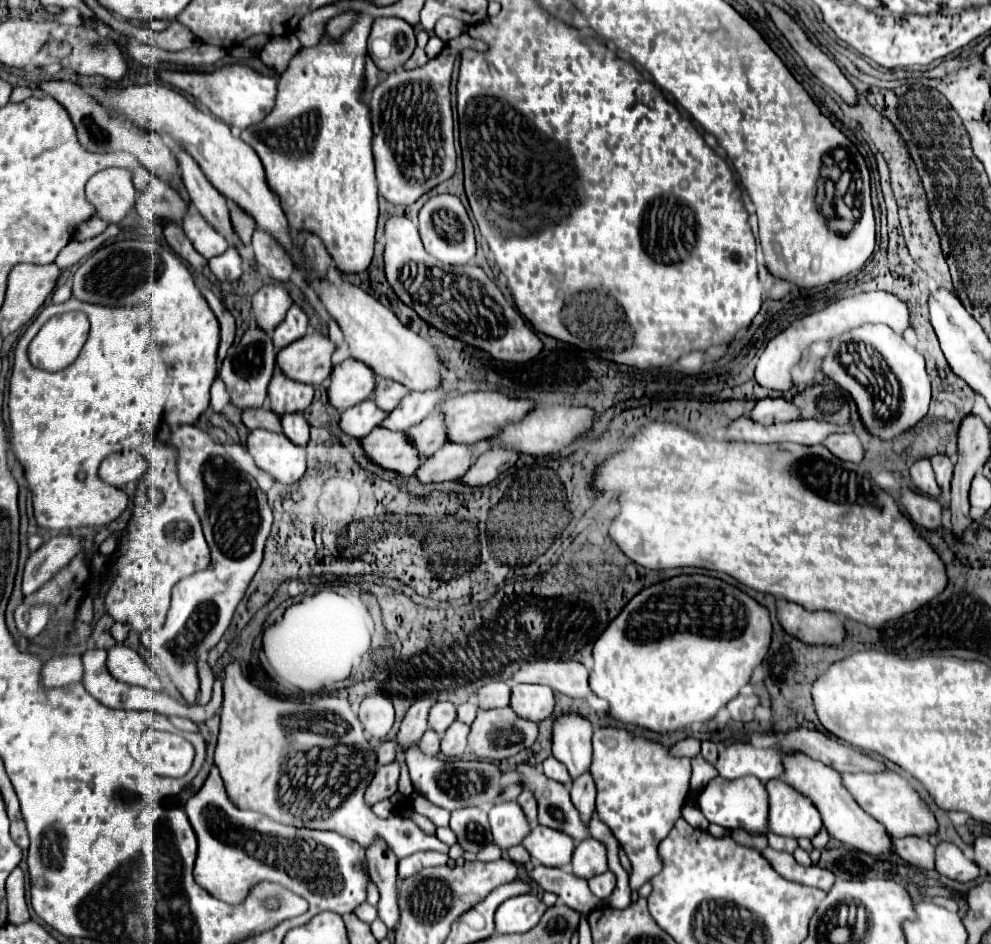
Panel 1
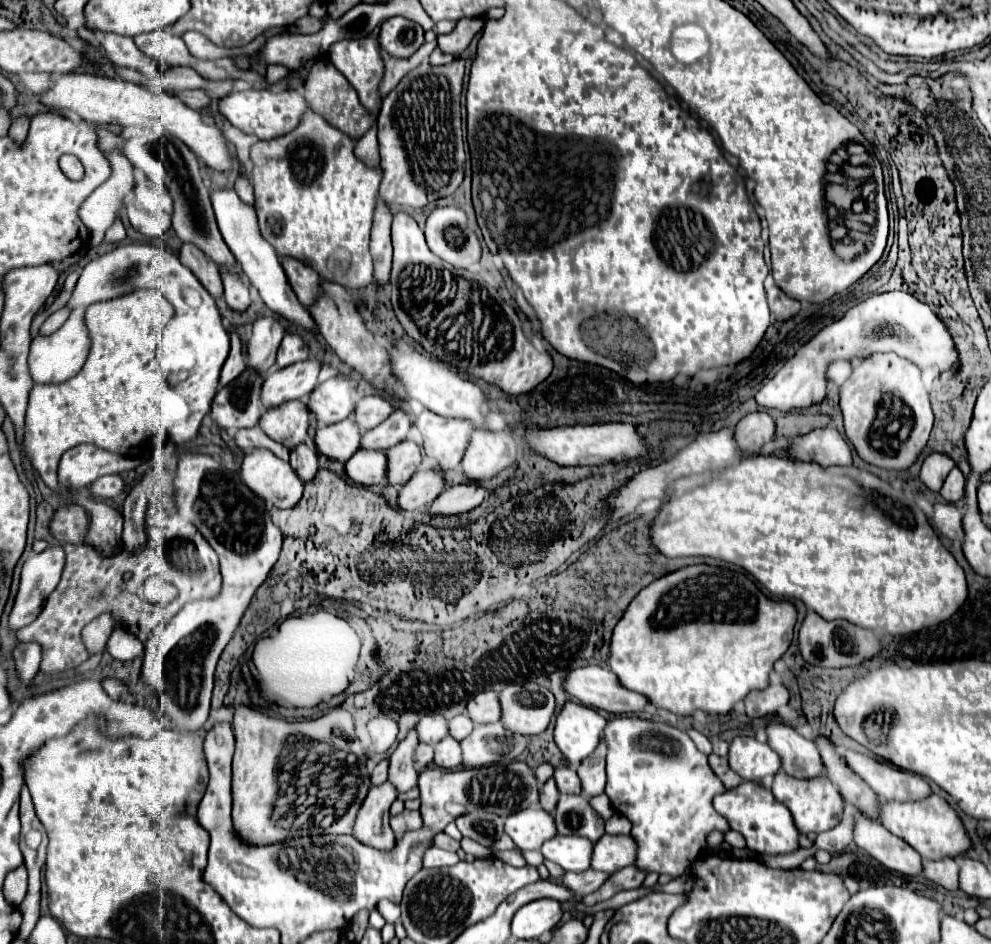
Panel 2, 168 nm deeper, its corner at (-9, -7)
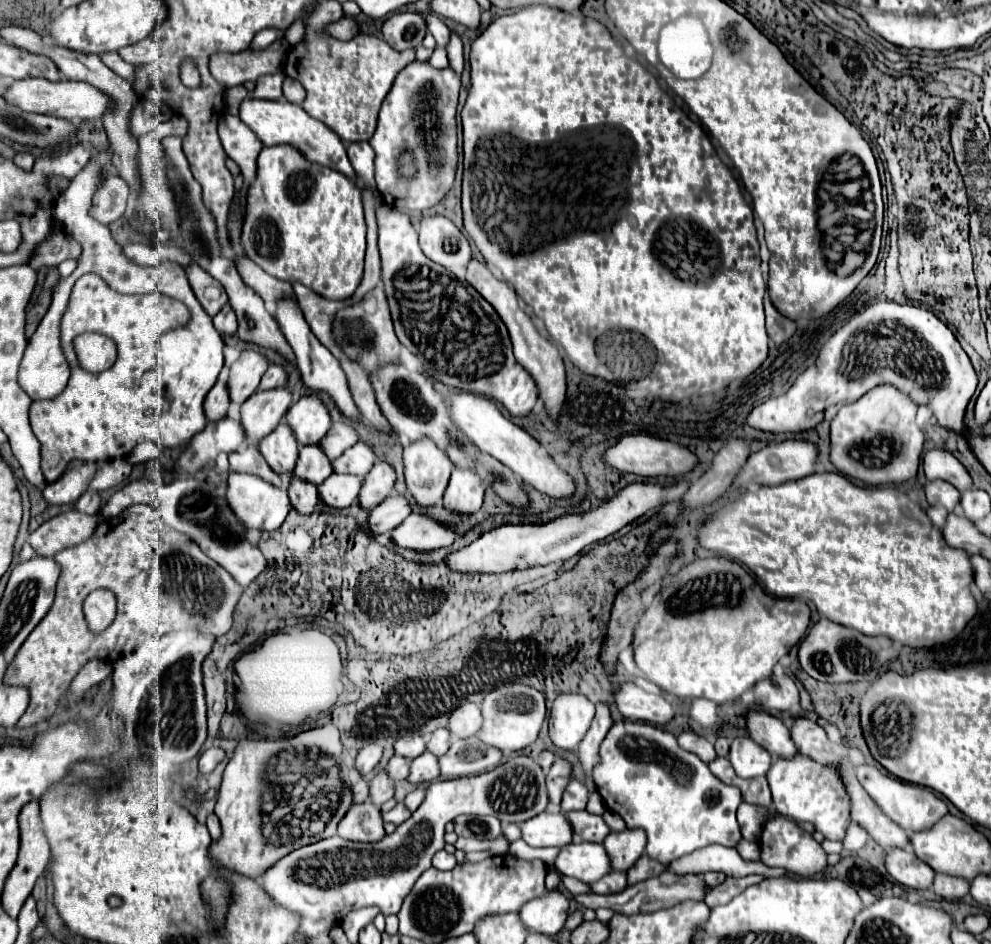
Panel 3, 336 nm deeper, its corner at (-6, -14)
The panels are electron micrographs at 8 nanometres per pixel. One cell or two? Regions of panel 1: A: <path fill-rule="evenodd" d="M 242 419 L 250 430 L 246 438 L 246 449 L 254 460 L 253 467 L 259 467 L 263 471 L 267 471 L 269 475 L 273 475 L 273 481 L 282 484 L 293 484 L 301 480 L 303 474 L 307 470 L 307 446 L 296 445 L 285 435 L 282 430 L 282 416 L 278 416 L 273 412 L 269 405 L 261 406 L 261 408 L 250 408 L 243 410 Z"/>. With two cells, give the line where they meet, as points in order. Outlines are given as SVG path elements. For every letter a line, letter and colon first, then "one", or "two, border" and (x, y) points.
A: two, border (250, 431), (260, 427), (277, 432), (282, 431)

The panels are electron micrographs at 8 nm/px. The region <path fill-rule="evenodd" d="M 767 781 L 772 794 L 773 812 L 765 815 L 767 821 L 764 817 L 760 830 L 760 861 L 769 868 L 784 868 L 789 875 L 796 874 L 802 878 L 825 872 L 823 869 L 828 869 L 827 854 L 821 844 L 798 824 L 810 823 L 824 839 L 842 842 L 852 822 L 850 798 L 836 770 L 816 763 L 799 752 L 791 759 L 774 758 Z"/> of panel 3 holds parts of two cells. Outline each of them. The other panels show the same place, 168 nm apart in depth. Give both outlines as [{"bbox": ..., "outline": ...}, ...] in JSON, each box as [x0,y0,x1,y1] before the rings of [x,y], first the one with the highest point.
[{"bbox":[767,752,852,842],"outline":[[[799,752],[791,759],[774,758],[767,781],[772,794],[773,813],[798,824],[810,823],[824,839],[842,842],[852,824],[850,798],[834,768],[816,763]]]},{"bbox":[758,812,827,878],"outline":[[[773,812],[767,813],[767,821],[763,819],[758,845],[760,861],[769,868],[784,868],[789,875],[796,874],[802,878],[810,878],[827,870],[827,854],[821,844],[815,840],[805,829],[801,829],[795,821]]]}]

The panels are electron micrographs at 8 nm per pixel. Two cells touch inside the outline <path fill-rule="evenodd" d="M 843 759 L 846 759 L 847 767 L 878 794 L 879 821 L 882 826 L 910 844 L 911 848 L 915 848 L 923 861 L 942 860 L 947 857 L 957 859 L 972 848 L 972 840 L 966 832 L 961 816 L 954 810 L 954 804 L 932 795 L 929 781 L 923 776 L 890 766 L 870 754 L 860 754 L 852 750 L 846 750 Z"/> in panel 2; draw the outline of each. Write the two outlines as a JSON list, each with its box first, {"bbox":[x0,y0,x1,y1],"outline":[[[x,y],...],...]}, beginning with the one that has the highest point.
[{"bbox":[843,750,932,801],"outline":[[[846,750],[843,759],[847,767],[858,774],[879,799],[887,801],[917,801],[932,796],[929,781],[914,772],[904,771],[897,766],[890,766],[870,754],[860,754]]]},{"bbox":[879,795,972,861],"outline":[[[932,795],[925,800],[904,803],[881,799],[879,821],[892,834],[902,838],[911,848],[915,848],[923,861],[942,860],[947,857],[957,859],[972,848],[972,840],[966,832],[961,816],[954,810],[954,804],[940,796]]]}]

